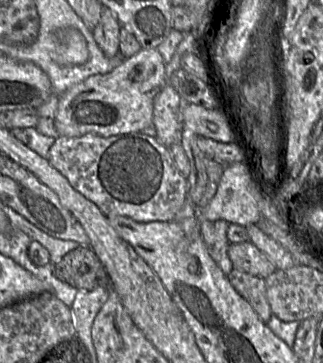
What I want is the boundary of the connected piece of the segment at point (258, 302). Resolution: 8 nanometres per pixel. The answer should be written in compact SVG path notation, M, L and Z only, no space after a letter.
M233 269L227 278L234 289L249 302L259 318L266 323L271 318L272 311L266 297L265 279L237 269Z

